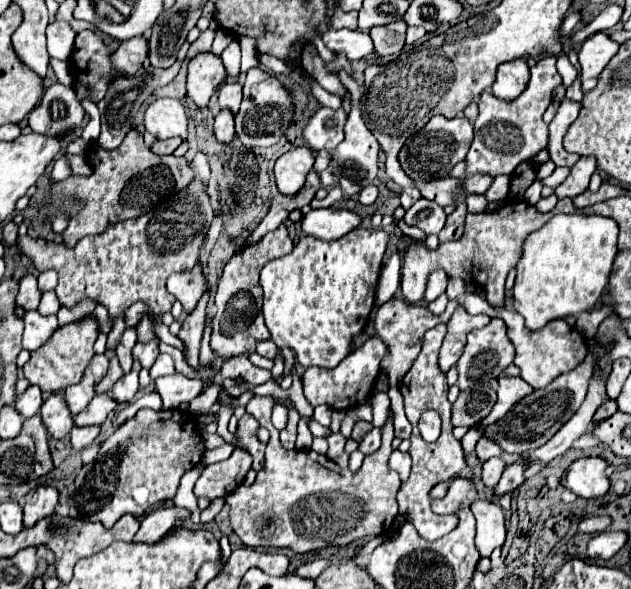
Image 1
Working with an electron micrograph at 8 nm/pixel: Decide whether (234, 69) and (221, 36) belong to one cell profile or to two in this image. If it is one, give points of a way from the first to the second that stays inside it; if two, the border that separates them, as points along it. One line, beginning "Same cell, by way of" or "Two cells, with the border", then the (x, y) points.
Two cells, with the border (220, 56), (224, 52), (224, 49), (226, 49), (226, 47), (228, 47), (228, 45), (233, 41), (234, 37)

